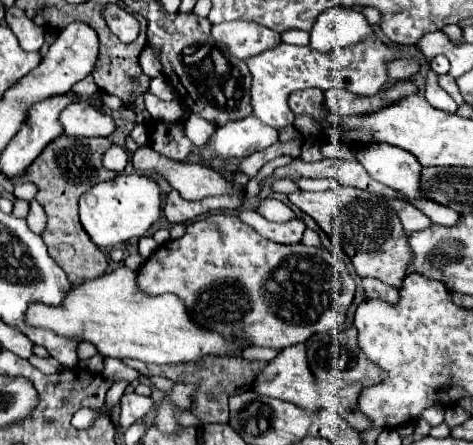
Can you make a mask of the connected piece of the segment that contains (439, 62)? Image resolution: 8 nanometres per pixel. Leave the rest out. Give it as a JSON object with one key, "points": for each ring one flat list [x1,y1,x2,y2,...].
{"points":[[436,56,430,60,430,70,436,72,436,74,448,74,450,70,450,64,448,64,448,58,446,56]]}

